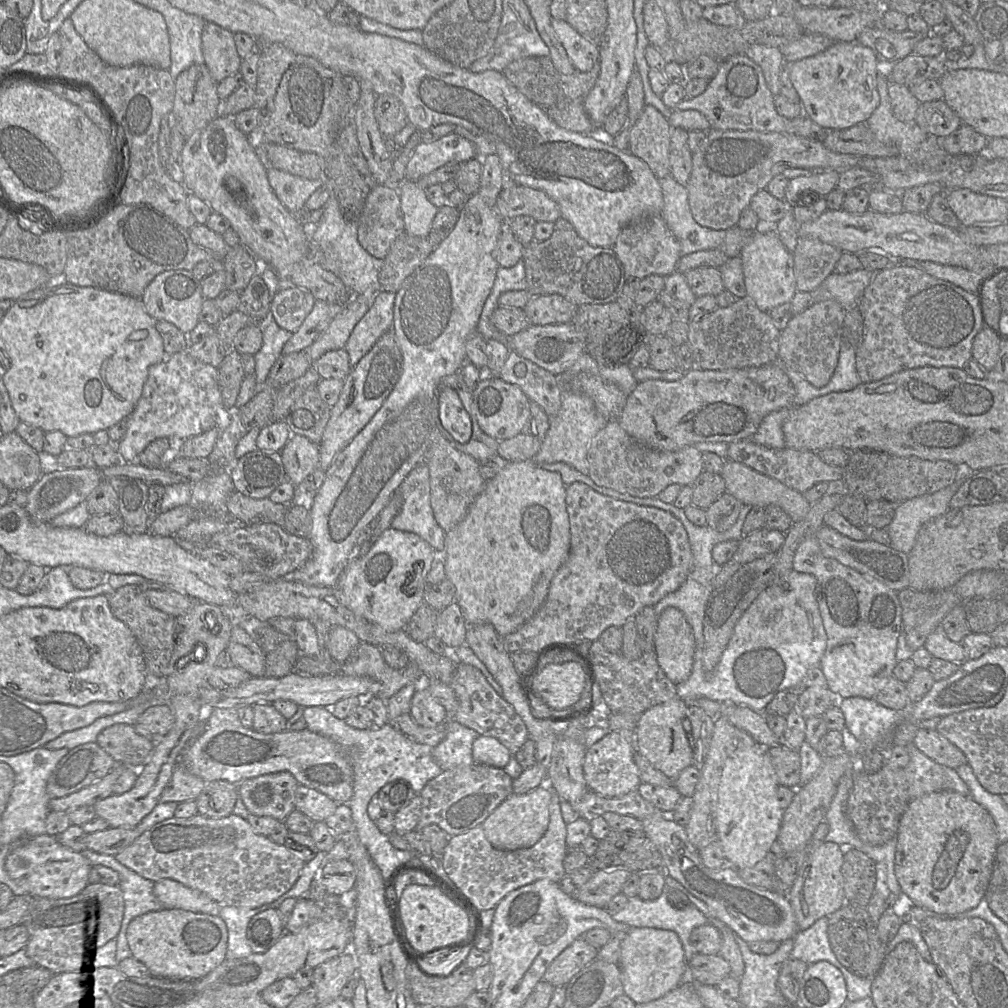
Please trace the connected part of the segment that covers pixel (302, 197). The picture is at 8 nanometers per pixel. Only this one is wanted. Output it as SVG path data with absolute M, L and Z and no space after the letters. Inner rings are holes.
M268 167L267 178L278 199L293 214L302 209L308 198L324 185L322 178L308 180L273 167Z

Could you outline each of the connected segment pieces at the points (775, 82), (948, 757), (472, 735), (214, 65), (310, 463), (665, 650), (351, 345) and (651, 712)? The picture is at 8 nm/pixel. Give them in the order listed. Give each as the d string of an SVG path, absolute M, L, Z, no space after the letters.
M754 44L745 50L745 55L761 67L767 86L773 95L780 94L780 72L786 63L781 49Z
M936 729L917 730L912 742L923 754L941 765L955 770L967 764L963 752Z
M454 719L446 720L446 729L445 738L432 751L437 764L443 771L473 764L472 745L479 733Z
M205 23L202 52L204 64L217 83L240 71L242 59L236 49L234 34L215 23Z
M292 434L280 452L287 479L295 486L302 483L319 466L319 444L307 437Z
M667 607L659 615L653 647L660 667L675 685L688 679L694 662L695 640L679 609Z
M379 291L370 309L354 327L344 348L352 368L383 334L392 330L395 297L396 292Z
M675 697L642 713L634 731L635 750L672 780L693 764L693 737L689 738L687 730L683 728L683 719L686 716L687 704Z

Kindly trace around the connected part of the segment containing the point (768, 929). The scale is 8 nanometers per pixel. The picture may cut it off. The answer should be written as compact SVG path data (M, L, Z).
M652 815L640 821L644 833L652 840L662 856L662 868L665 873L706 903L710 916L724 922L745 942L781 943L793 939L799 932L787 894L746 883L738 875L738 871L730 865L719 869L706 867L701 861L699 850L689 841L685 827L677 824L670 815Z

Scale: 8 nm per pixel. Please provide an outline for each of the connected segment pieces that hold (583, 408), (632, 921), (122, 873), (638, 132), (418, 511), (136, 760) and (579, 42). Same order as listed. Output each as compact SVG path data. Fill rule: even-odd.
M562 391L559 412L550 418L550 427L538 453L532 461L537 464L564 462L580 473L589 475L587 450L591 439L602 429L608 420L596 409L591 398L583 394Z
M666 888L657 899L651 901L642 900L638 895L636 897L629 898L629 902L625 908L616 913L609 914L615 921L625 923L633 927L650 927L674 931L679 936L685 953L686 969L682 975L681 984L693 984L694 980L692 979L693 976L689 967L689 962L697 951L691 945L690 935L694 928L710 923L711 919L708 919L694 905L683 910L673 908L667 900L667 892L668 890Z
M88 849L81 853L90 861L92 866L105 866L119 874L119 887L122 890L125 903L122 926L117 937L116 958L119 963L132 956L126 936L130 922L137 916L158 911L164 909L164 907L153 893L155 882L143 878L122 865L115 856L99 854Z
M644 106L630 130L628 151L643 160L660 180L671 175L671 126L654 106Z
M420 462L398 486L396 493L403 497L400 513L392 520L391 528L412 532L427 541L440 554L445 547L445 531L437 523L430 499L430 472L425 462Z
M115 724L104 729L96 742L117 764L133 769L140 769L155 747L155 742L139 734L129 724Z
M552 19L551 24L577 71L588 72L599 62L599 46L580 35L565 20Z

